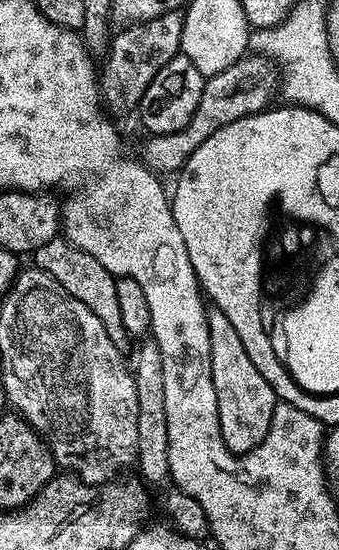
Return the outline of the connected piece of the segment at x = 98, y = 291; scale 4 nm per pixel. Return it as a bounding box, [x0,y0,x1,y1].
[31,239,127,347]

